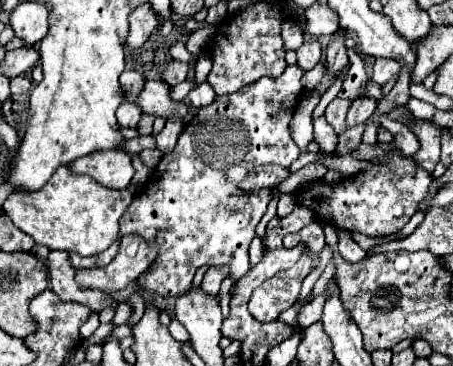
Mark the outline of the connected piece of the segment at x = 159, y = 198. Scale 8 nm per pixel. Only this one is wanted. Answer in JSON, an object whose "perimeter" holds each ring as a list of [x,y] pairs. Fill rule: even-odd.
{"perimeter":[[[296,64],[288,65],[286,71],[276,79],[264,77],[256,83],[250,83],[248,87],[242,87],[232,95],[216,95],[214,103],[200,107],[196,115],[184,125],[184,131],[180,133],[174,151],[162,157],[162,161],[154,169],[152,179],[140,193],[134,195],[130,207],[120,219],[120,235],[134,233],[142,235],[148,243],[160,245],[160,255],[152,263],[150,271],[138,277],[138,287],[158,293],[162,297],[178,297],[192,287],[192,279],[198,267],[202,265],[228,265],[230,277],[234,281],[250,271],[248,245],[254,239],[254,229],[258,221],[266,213],[266,205],[272,199],[272,191],[244,193],[238,189],[238,183],[256,165],[278,163],[290,167],[290,163],[298,159],[300,149],[290,137],[288,123],[304,91],[300,81],[302,75],[304,71]]]}

